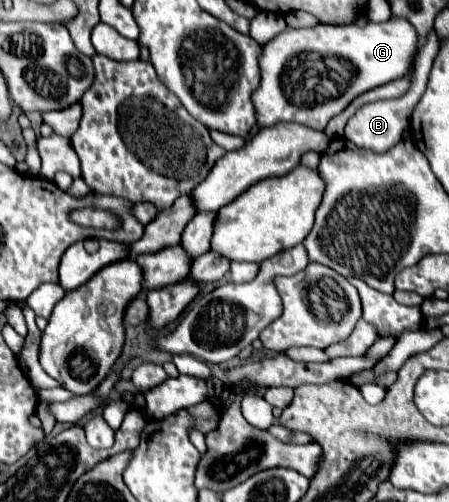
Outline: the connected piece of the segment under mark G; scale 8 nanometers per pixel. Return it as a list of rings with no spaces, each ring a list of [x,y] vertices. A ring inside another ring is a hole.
[[[388,19],[384,23],[366,23],[366,25],[316,25],[310,29],[292,29],[288,27],[276,39],[270,39],[268,45],[264,45],[264,51],[260,55],[260,69],[262,79],[260,87],[252,93],[252,105],[256,107],[256,121],[260,127],[272,127],[276,123],[300,123],[304,127],[312,127],[316,131],[324,131],[328,121],[344,111],[348,103],[358,97],[360,93],[366,93],[382,83],[394,81],[408,73],[412,67],[412,59],[416,55],[416,31],[406,19]],[[300,53],[318,53],[322,59],[328,59],[328,69],[322,75],[322,83],[314,85],[312,89],[306,89],[304,79],[292,89],[292,93],[286,93],[284,85],[284,71],[296,59]]]

